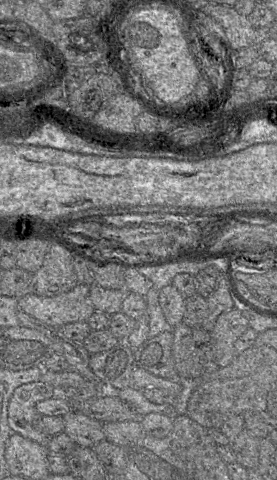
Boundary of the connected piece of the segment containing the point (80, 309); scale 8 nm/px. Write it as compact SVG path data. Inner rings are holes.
M78 283L68 292L55 296L39 296L35 293L18 298L19 310L49 327L59 329L68 323L85 322L95 309L89 302L90 285Z

